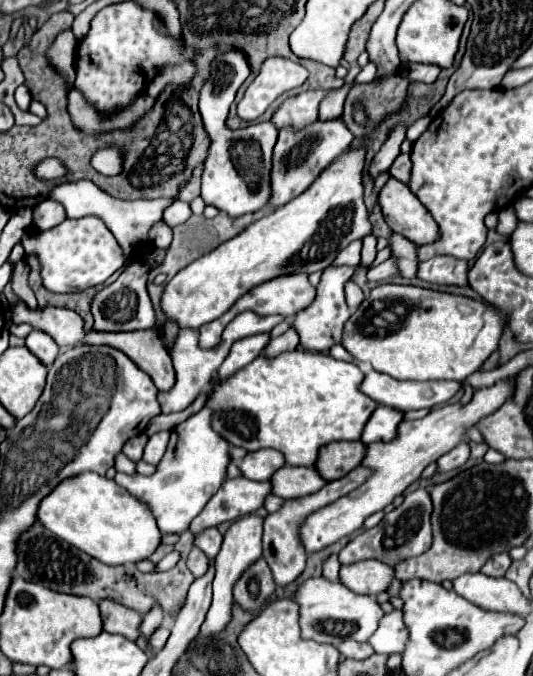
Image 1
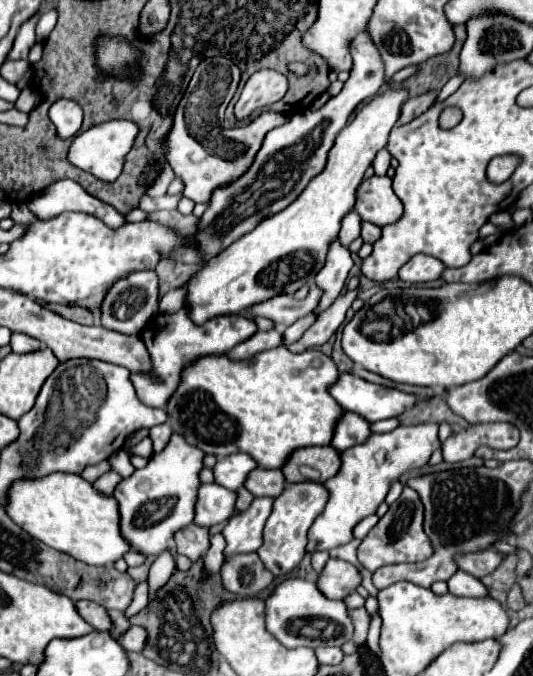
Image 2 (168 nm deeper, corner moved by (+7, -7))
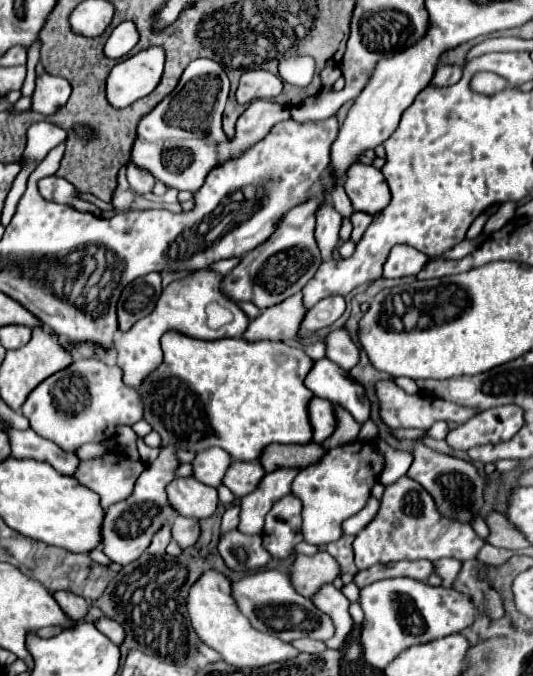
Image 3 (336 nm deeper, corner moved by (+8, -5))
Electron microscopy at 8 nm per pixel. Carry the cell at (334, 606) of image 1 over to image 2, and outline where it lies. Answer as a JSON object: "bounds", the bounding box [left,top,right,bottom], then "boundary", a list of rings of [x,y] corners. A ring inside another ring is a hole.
{"bounds":[266,577,354,647],"boundary":[[[288,577],[282,579],[274,595],[266,599],[266,629],[286,647],[326,647],[326,645],[336,645],[340,647],[342,643],[352,639],[354,625],[348,617],[348,609],[344,601],[332,601],[318,593],[314,581],[298,579],[298,577]]]}

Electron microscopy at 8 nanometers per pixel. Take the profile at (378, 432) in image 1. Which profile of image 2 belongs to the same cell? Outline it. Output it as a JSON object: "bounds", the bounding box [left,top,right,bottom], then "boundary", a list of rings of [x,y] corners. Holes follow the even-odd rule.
{"bounds":[330,413,370,451],"boundary":[[[342,413],[342,417],[336,421],[334,435],[330,441],[330,447],[336,451],[344,451],[352,445],[360,445],[370,437],[370,425],[366,421],[360,421],[354,413]]]}

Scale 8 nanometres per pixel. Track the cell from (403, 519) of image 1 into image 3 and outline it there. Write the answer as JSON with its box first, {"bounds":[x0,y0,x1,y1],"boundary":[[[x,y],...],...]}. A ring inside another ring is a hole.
{"bounds":[353,475,485,571],"boundary":[[[405,475],[397,483],[385,487],[379,515],[355,537],[353,551],[355,565],[361,571],[377,563],[393,563],[403,559],[437,561],[443,557],[453,557],[459,561],[469,561],[477,557],[479,549],[483,547],[481,543],[485,545],[485,541],[477,537],[471,525],[463,525],[459,521],[441,517],[439,511],[435,509],[435,501],[431,499],[431,495],[423,491],[419,483],[415,483]]]}

